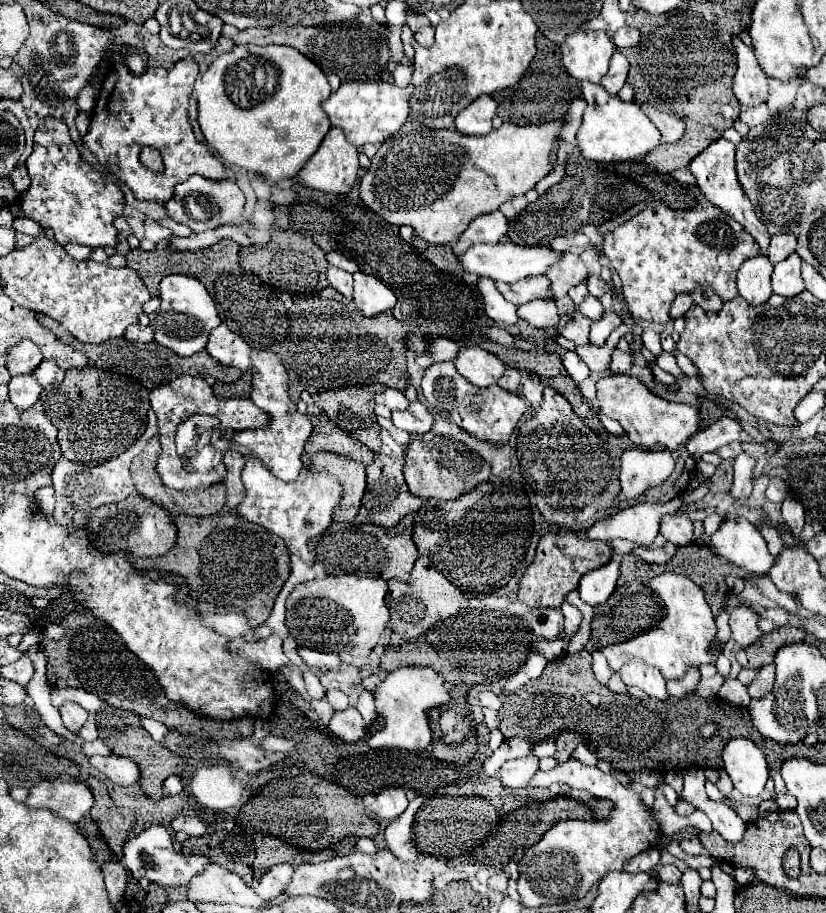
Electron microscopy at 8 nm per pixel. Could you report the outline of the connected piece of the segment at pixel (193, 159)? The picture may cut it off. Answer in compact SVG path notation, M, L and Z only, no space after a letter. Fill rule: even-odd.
M113 54L113 70L109 74L109 84L113 84L113 90L107 100L97 104L89 132L83 136L83 144L93 152L99 164L111 170L119 182L129 186L139 200L165 204L173 196L173 188L193 174L215 182L235 178L231 168L227 176L225 164L209 150L207 144L199 142L193 134L189 122L189 98L197 74L197 62L187 56L171 70L147 68L143 74L135 76L127 70L123 58ZM143 146L155 146L161 152L165 166L163 172L153 172L141 164L139 154Z

